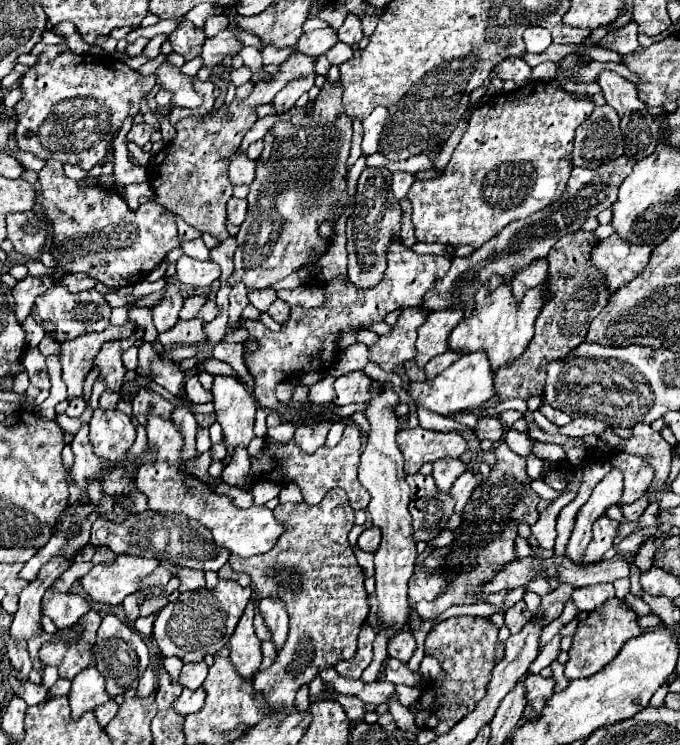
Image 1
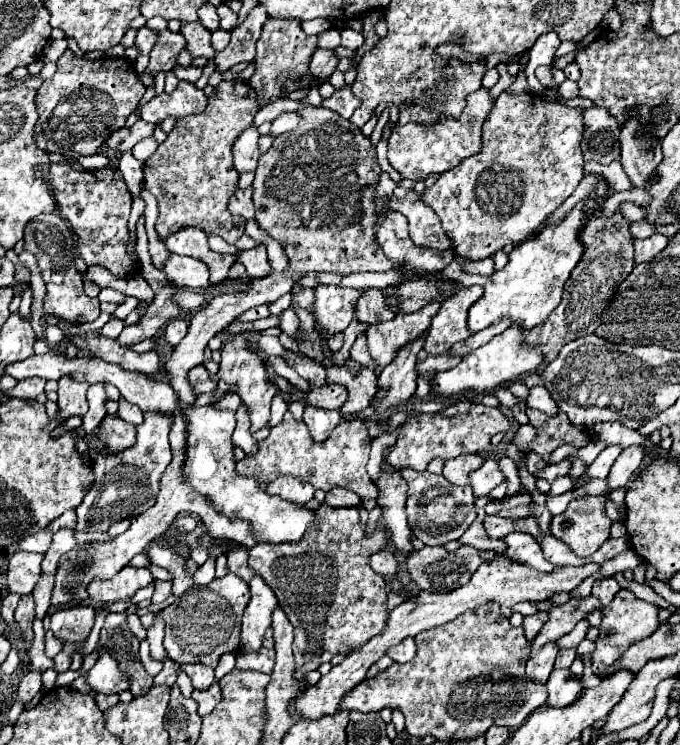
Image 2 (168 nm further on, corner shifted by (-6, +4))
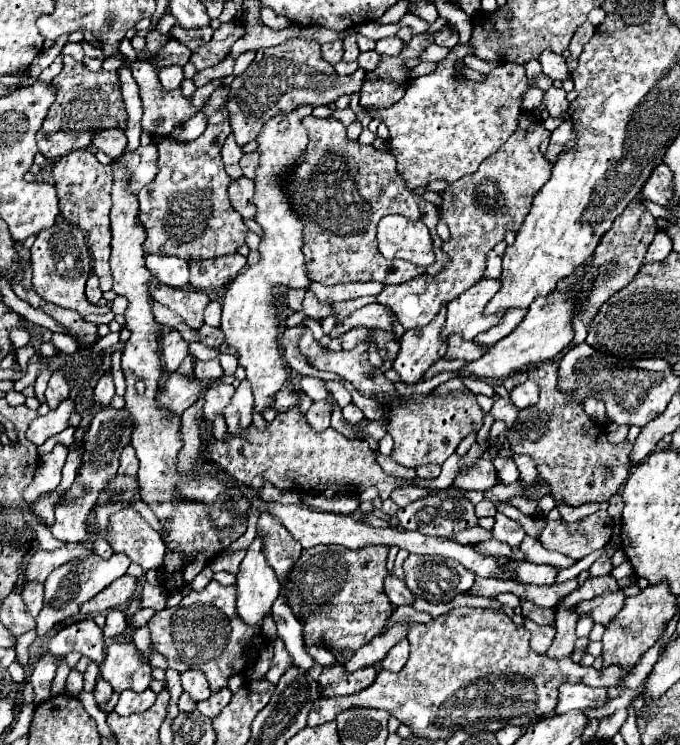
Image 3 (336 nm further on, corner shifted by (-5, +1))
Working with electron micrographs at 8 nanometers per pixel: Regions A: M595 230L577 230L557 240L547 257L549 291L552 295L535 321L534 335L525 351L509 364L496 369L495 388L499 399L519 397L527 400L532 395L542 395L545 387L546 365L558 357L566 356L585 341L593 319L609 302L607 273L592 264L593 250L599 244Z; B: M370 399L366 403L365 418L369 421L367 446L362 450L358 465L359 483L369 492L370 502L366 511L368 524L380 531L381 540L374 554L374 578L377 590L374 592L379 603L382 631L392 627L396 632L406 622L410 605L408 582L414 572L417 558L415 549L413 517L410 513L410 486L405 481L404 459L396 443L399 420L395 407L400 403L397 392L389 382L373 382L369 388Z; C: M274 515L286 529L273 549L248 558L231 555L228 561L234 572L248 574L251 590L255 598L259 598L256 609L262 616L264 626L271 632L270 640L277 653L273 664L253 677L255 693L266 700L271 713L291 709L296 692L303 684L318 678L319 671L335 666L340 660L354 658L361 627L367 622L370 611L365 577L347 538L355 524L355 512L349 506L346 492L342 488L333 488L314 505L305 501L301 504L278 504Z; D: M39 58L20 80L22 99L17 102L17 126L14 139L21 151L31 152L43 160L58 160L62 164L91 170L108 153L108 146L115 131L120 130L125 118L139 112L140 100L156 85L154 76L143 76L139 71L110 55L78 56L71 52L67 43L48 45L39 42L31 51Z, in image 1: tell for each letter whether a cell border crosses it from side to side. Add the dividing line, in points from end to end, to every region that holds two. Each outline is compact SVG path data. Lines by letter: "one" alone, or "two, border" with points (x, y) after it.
A: one
B: one
C: two, border (259, 598), (262, 596), (277, 598), (284, 606), (288, 617), (287, 637), (277, 653)
D: one

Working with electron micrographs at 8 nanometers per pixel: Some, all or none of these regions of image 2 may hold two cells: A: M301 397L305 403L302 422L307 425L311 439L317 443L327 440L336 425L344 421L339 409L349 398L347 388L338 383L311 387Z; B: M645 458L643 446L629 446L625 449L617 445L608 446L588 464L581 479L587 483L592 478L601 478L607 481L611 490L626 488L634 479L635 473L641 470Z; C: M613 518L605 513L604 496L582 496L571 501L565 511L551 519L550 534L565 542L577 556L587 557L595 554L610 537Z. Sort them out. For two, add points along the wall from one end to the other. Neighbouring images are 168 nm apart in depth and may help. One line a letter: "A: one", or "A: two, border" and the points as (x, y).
A: two, border (305, 404), (322, 407), (338, 410)
B: two, border (622, 449), (610, 465), (606, 479)
C: one

